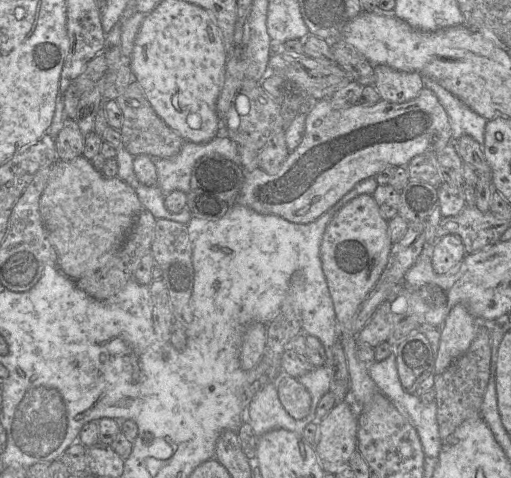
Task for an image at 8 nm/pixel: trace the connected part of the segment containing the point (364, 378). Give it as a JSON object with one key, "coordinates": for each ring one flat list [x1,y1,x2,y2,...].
{"coordinates":[[369,194,359,195,339,209,327,225,320,245,322,269,333,301,340,341,347,358,350,394,356,410,369,403,379,390,370,377,369,370,358,359,352,323,360,306,377,284,388,262,392,245,388,220]]}

